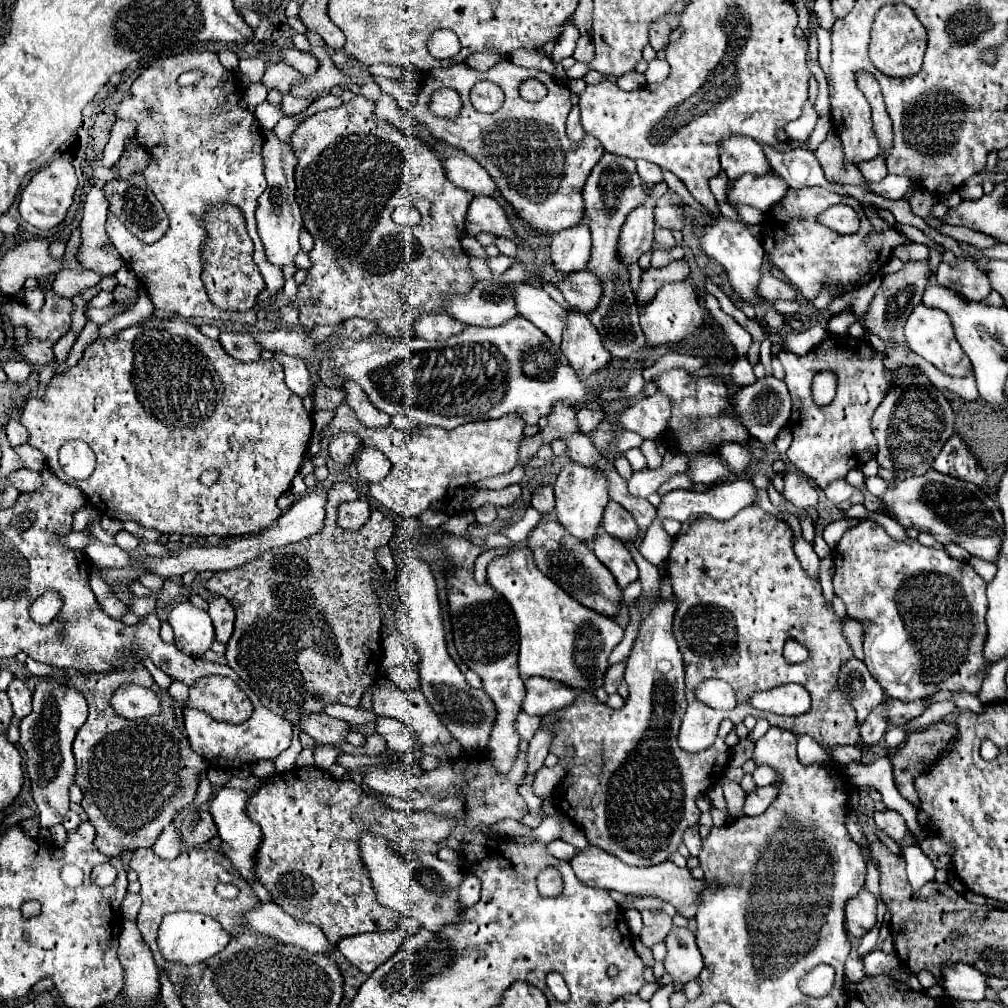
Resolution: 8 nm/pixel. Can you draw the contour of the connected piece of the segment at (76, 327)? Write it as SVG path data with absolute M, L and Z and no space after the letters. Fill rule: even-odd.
M79 296L74 297L72 301L76 306L76 310L72 312L72 330L74 330L76 336L78 336L78 334L82 332L82 328L86 326L86 322L88 322L85 316L87 302Z

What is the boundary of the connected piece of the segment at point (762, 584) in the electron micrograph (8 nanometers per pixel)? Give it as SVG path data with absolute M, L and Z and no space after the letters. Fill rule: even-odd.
M758 506L742 508L736 516L730 520L716 520L712 516L702 516L684 535L674 539L674 546L668 557L667 576L672 578L674 594L678 596L678 610L674 616L674 636L680 644L680 652L684 656L684 668L686 668L686 700L688 710L682 718L680 732L678 732L678 744L686 752L702 752L706 750L718 732L718 726L724 718L730 718L734 724L742 722L748 714L754 718L766 718L770 726L786 728L794 732L796 736L808 734L822 746L858 746L860 744L860 730L856 722L856 710L850 702L844 700L844 696L838 690L838 672L844 662L854 658L854 650L848 644L848 640L842 636L842 624L846 620L852 620L844 614L838 616L834 608L824 600L820 582L802 570L794 550L792 550L792 536L794 532L778 520L776 516L764 512ZM786 640L796 640L802 646L806 646L810 657L800 664L788 664L782 656L782 648ZM710 678L720 678L728 682L736 696L738 706L732 712L716 712L702 702L696 700L694 688ZM796 682L804 686L812 698L812 710L790 718L790 716L778 716L770 712L762 712L752 708L746 700L760 690L770 690L780 684Z

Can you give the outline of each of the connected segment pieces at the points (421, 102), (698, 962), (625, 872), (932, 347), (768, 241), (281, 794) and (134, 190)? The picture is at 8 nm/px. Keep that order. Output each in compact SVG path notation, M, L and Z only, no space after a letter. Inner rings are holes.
M502 56L502 60L486 72L476 72L466 64L430 70L420 90L418 104L410 110L410 114L422 122L434 138L466 150L482 168L486 168L502 196L516 210L518 218L530 224L532 230L542 234L556 234L584 220L586 212L582 202L582 188L590 170L604 154L602 144L592 136L586 136L580 144L568 140L564 128L570 108L570 90L566 86L560 86L546 72L520 68L512 64L508 56ZM528 78L542 80L542 84L548 88L548 96L540 102L522 100L518 88ZM480 80L498 84L506 94L504 106L494 114L482 114L470 104L470 90ZM444 88L452 88L460 94L462 110L456 118L438 118L428 110L428 102L434 92Z
M672 926L668 936L664 938L666 942L666 962L664 968L672 976L674 984L686 984L690 980L696 980L700 970L704 968L702 954L696 946L694 932L688 928Z
M588 846L584 850L576 850L576 854L570 858L570 866L574 868L576 878L590 888L618 890L622 894L636 894L636 896L658 896L658 898L670 902L686 918L694 918L694 910L700 902L700 894L708 888L706 880L694 878L688 868L680 868L674 862L662 862L662 864L650 866L650 868L634 868L634 866L626 866L616 856L604 852L598 846Z
M924 304L916 306L906 322L906 340L908 340L908 346L918 354L922 356L924 360L928 360L930 364L934 364L938 370L942 370L944 374L948 376L956 376L956 378L962 378L962 376L968 376L970 370L972 370L972 364L970 364L970 358L964 354L964 350L960 348L956 336L954 336L954 328L952 328L952 320L948 318L946 312L942 310L934 310L934 308L928 308Z
M790 188L788 194L782 198L780 204L772 208L772 214L766 214L762 222L762 238L768 258L786 274L790 284L808 300L814 300L822 288L824 278L828 280L830 288L844 294L868 284L892 258L892 250L896 246L908 244L910 240L896 232L874 232L872 224L862 212L862 206L854 198L842 198L826 188ZM846 202L846 206L854 208L860 216L860 230L856 234L838 234L830 228L816 222L816 216L826 208Z
M296 768L266 778L264 786L248 798L246 814L262 828L264 834L256 856L256 876L260 884L272 894L274 902L282 906L284 912L288 912L292 918L320 926L332 944L338 944L342 936L394 930L402 922L402 916L396 910L386 908L376 900L368 868L360 854L362 832L384 838L386 842L390 842L390 848L394 852L398 852L406 860L416 860L416 852L436 854L440 850L440 842L454 828L454 820L448 816L436 816L420 810L392 810L380 798L368 796L360 784L352 780L334 780L328 772L320 768Z
M140 172L132 174L130 180L110 180L104 184L104 196L108 200L108 210L142 242L156 242L164 236L168 230L168 216L160 208L160 202L148 192L148 184L144 184L144 178Z

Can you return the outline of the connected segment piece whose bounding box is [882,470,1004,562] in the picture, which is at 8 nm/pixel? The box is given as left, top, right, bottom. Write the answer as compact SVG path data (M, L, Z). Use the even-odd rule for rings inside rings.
M928 470L926 476L898 482L894 490L886 490L882 500L890 508L892 518L902 526L914 526L918 532L930 532L940 544L960 544L970 556L978 556L988 562L998 560L1004 536L1004 518L992 498L988 508L988 494L982 488L974 488L974 484L936 470Z

